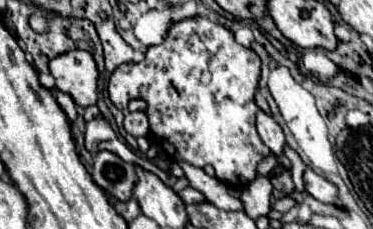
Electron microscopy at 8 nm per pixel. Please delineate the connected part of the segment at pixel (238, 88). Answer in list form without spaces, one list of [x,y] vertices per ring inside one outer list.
[[[184,18],[170,28],[162,44],[148,48],[142,64],[120,64],[110,76],[108,92],[110,100],[120,110],[126,110],[130,100],[144,100],[148,104],[146,114],[150,130],[154,132],[158,146],[172,160],[184,160],[198,168],[210,164],[216,172],[216,180],[230,188],[244,188],[256,178],[258,164],[270,154],[268,146],[256,132],[258,106],[254,102],[254,94],[258,90],[258,80],[260,58],[254,50],[240,46],[230,30],[208,18]]]

